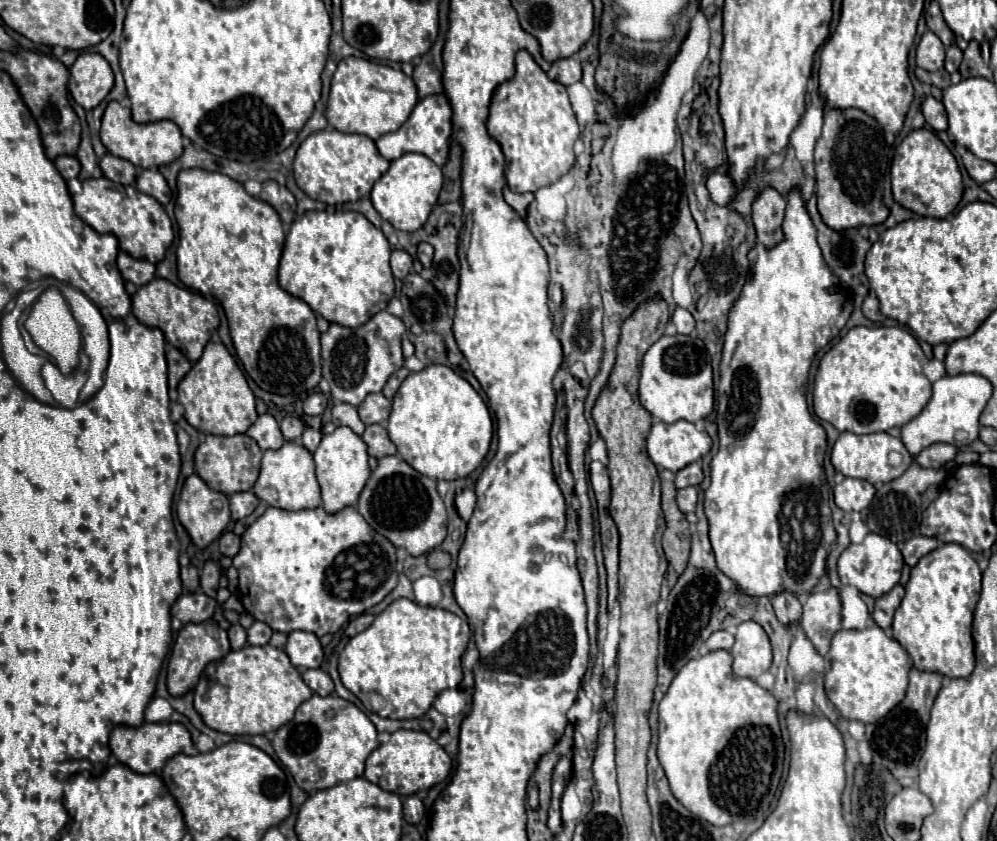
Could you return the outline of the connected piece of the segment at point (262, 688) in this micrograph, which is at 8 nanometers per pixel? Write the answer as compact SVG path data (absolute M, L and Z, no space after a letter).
M245 644L241 650L207 664L195 686L195 710L201 714L203 722L217 732L255 736L275 732L293 720L295 710L309 700L309 696L313 696L313 692L301 680L297 668L291 666L283 650L269 644Z

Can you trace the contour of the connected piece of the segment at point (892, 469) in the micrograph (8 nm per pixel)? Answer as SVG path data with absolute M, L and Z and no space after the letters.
M843 432L831 450L831 464L837 472L849 478L867 480L871 484L877 484L877 482L887 484L889 480L895 480L897 476L901 476L901 472L905 472L905 468L909 468L911 462L913 458L903 446L903 442L899 438L889 436L887 432L865 434L865 436Z

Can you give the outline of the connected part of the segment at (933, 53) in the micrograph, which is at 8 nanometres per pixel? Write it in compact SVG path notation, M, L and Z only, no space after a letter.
M927 30L917 44L917 66L933 72L943 68L943 60L945 60L943 42L931 30Z

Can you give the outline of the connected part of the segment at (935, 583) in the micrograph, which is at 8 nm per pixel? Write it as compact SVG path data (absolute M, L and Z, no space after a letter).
M941 544L911 570L905 598L895 612L893 638L907 650L921 672L937 672L947 678L965 678L975 668L975 642L971 636L973 612L981 594L981 570L959 544Z

